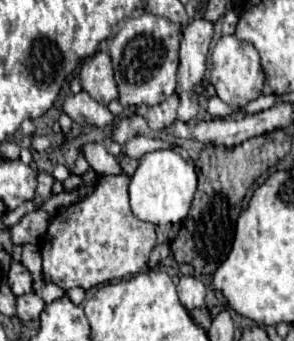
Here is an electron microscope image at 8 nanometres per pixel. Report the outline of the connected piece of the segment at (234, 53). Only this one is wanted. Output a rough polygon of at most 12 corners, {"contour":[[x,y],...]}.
{"contour":[[223,36],[211,54],[217,96],[233,108],[259,98],[259,52]]}

